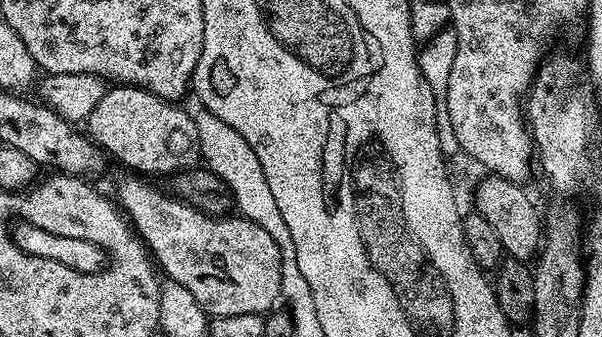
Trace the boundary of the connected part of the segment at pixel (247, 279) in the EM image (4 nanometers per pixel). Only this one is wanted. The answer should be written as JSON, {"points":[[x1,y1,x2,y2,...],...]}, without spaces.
{"points":[[139,175,123,177,116,187,114,196,117,204,129,218,134,230,143,238,152,258,160,270,170,280,181,283,192,293,193,299,201,303,208,318,232,317,233,315,266,314,272,308,271,297,280,296,281,259,278,252,273,251,271,236,257,223,247,220,242,215,211,216,187,204,186,201,161,193,146,185]]}

